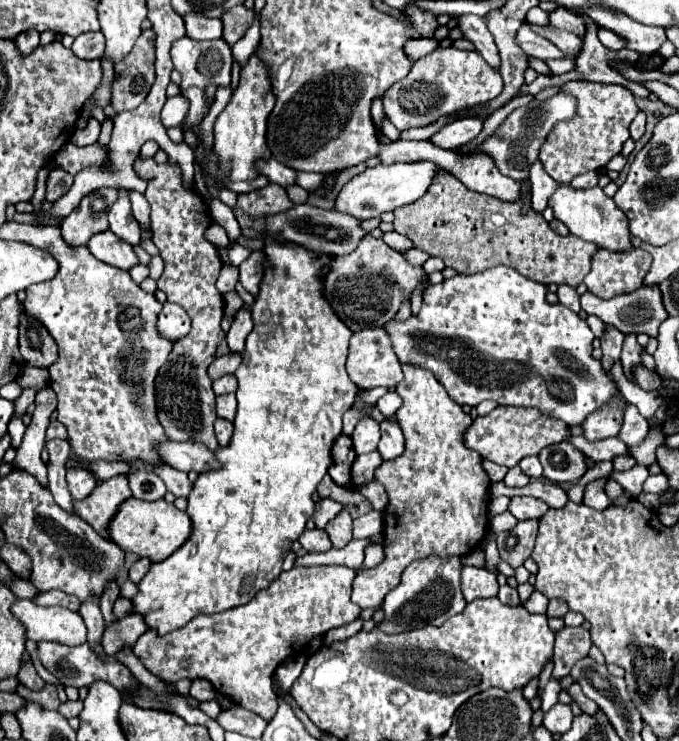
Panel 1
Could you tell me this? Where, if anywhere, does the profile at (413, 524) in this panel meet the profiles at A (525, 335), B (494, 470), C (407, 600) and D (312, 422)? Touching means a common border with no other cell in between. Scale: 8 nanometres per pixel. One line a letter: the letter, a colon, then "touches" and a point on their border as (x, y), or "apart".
A: touches (435, 379)
B: touches (485, 472)
C: touches (411, 562)
D: apart

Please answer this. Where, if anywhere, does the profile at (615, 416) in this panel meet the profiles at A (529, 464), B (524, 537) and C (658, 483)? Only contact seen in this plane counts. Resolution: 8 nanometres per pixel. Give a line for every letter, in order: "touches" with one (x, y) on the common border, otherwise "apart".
A: apart
B: apart
C: apart

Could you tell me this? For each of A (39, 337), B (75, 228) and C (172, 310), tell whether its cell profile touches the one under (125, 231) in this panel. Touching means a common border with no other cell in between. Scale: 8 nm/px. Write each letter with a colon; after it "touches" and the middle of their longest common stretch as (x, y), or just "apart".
A: apart
B: touches (109, 209)
C: apart

